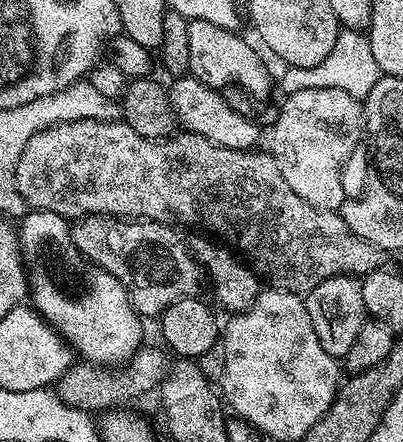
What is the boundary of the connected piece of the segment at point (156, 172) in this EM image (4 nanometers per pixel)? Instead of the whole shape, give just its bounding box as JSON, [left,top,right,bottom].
[16,119,386,297]

